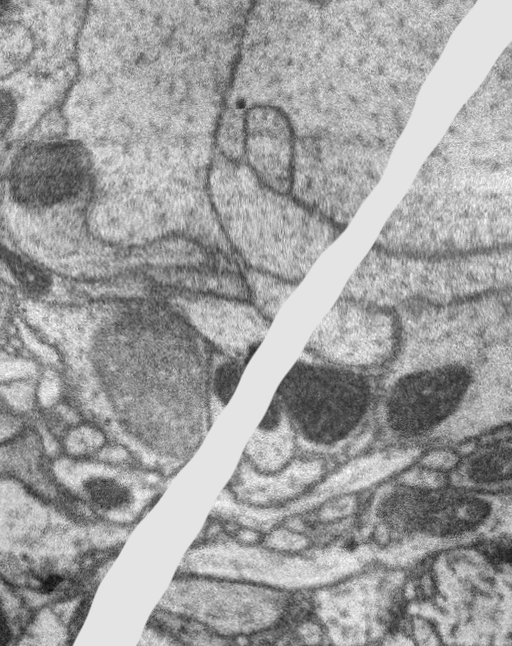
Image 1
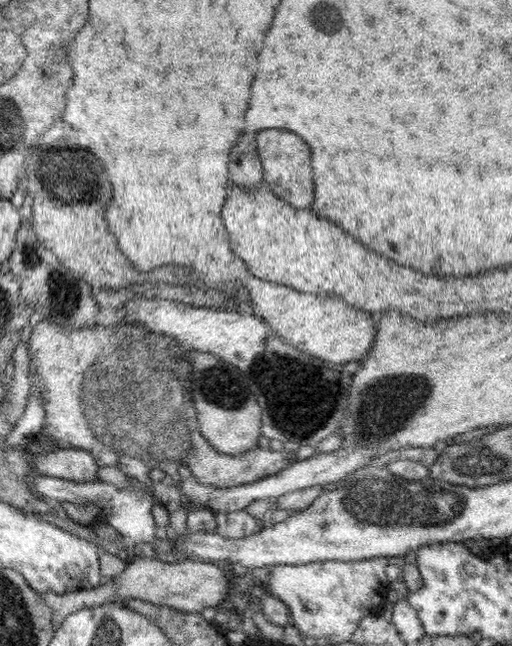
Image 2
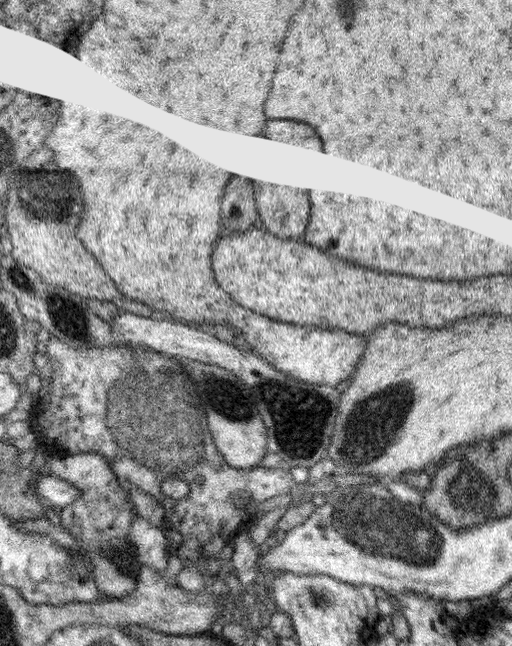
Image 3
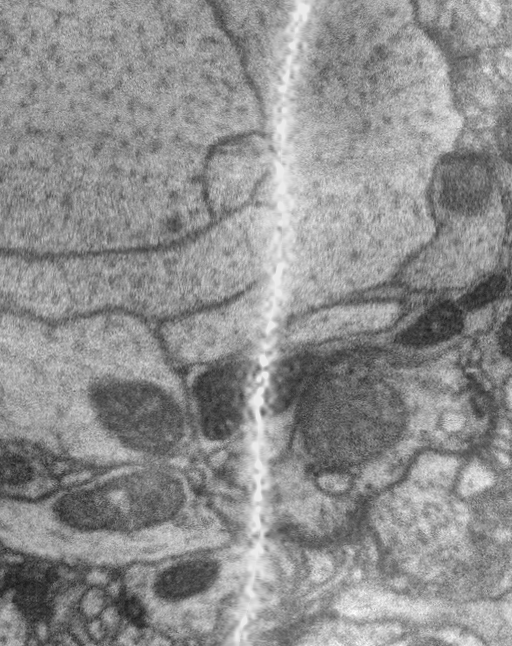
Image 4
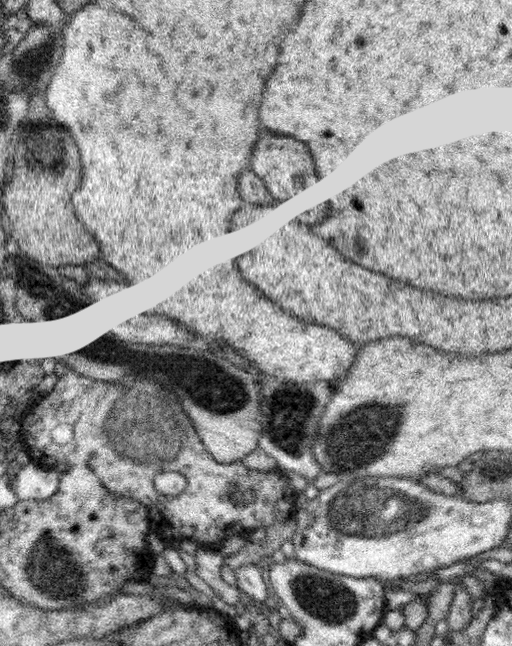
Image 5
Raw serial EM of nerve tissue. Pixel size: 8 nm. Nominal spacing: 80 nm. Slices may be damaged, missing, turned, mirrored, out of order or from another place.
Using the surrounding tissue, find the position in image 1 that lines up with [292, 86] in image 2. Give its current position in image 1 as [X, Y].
[281, 62]

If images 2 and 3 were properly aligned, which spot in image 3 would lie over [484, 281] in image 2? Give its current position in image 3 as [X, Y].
[488, 276]

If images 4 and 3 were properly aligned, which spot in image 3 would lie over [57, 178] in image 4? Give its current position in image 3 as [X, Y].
[462, 192]

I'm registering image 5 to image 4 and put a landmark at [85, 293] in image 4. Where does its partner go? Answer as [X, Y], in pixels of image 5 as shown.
[436, 322]

